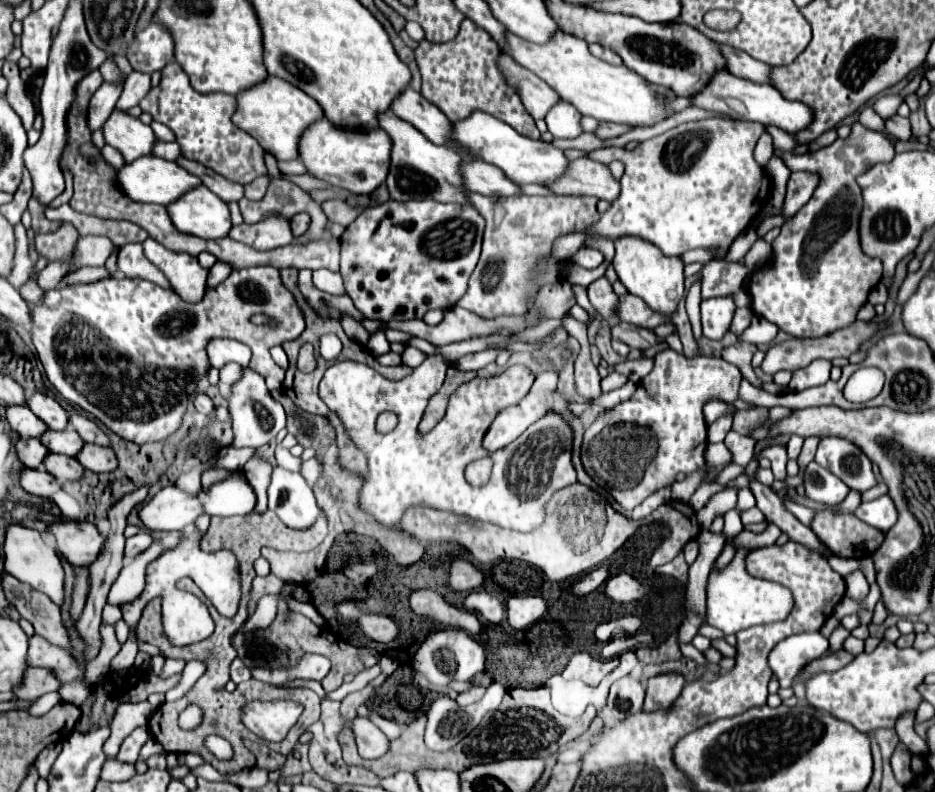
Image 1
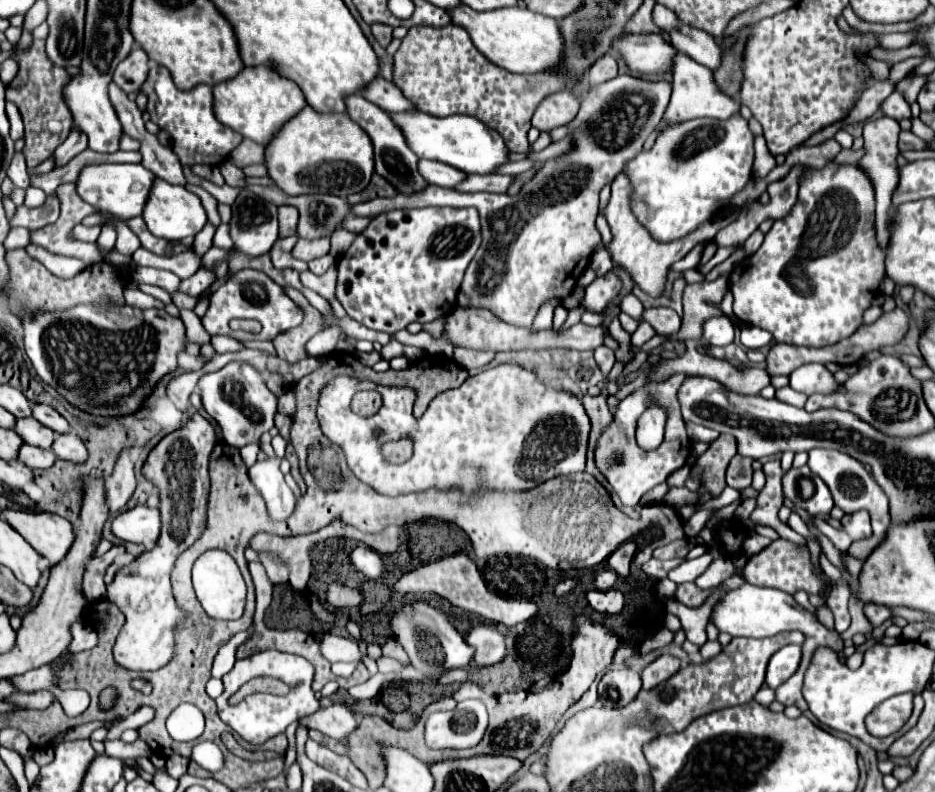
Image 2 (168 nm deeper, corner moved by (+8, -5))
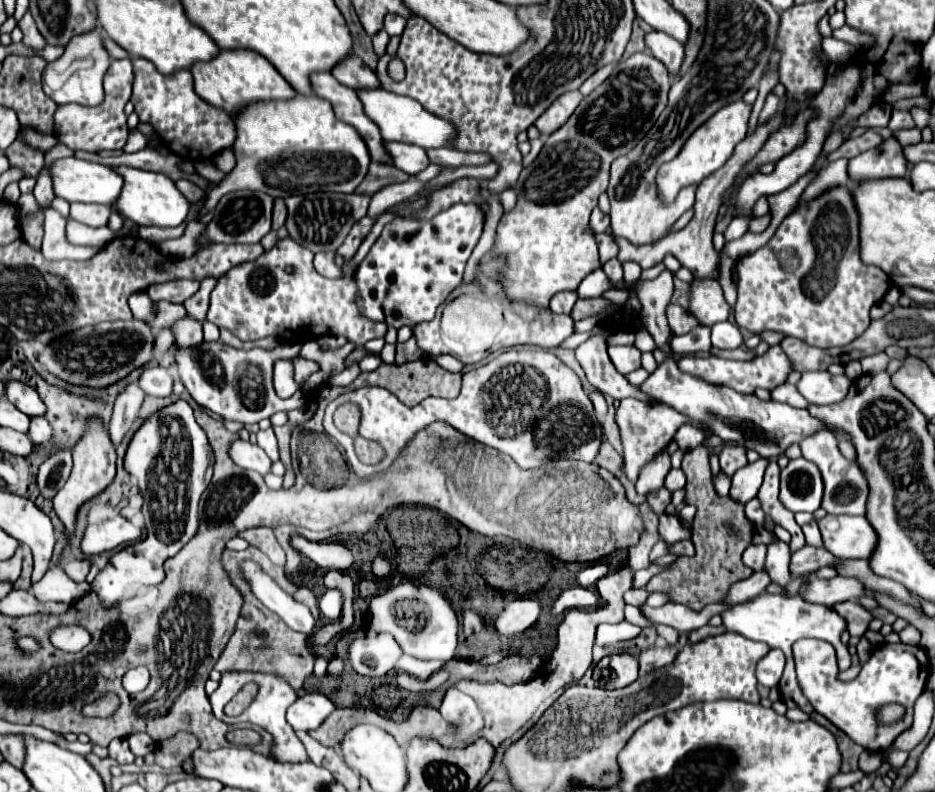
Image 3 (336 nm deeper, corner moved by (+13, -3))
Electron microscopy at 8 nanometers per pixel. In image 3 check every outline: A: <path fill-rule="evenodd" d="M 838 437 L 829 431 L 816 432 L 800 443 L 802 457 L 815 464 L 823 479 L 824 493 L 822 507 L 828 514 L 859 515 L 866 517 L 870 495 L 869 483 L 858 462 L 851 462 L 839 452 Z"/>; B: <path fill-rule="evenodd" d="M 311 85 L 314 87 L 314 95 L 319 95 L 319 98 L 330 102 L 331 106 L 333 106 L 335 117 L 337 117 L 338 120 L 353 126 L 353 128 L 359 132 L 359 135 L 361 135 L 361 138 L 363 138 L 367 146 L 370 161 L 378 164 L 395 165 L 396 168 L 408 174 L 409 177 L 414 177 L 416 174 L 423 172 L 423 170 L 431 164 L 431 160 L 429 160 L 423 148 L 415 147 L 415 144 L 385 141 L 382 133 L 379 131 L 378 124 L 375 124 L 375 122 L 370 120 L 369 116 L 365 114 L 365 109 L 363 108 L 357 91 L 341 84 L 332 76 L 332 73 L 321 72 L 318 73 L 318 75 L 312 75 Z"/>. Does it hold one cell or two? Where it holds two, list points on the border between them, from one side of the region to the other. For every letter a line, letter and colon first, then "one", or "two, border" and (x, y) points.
A: one
B: two, border (386, 141), (385, 146), (389, 150), (394, 164)

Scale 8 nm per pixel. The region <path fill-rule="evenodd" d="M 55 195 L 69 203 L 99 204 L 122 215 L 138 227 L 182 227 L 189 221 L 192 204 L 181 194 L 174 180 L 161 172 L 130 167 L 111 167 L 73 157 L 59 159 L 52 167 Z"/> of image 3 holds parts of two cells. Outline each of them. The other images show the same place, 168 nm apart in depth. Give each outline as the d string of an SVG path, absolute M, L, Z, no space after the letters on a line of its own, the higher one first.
M73 157L59 159L52 167L52 183L55 195L69 203L99 204L120 214L118 209L119 196L124 184L122 173L114 167L98 162L88 162Z
M114 167L124 177L118 209L122 217L138 227L182 227L189 221L192 204L181 194L174 180L161 172L150 172L130 167Z

